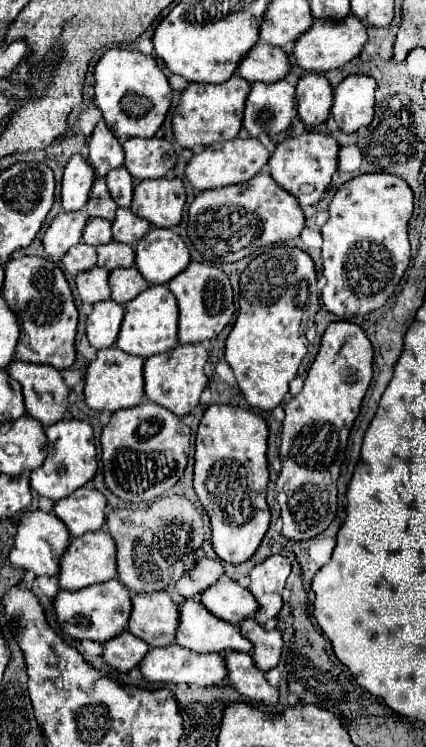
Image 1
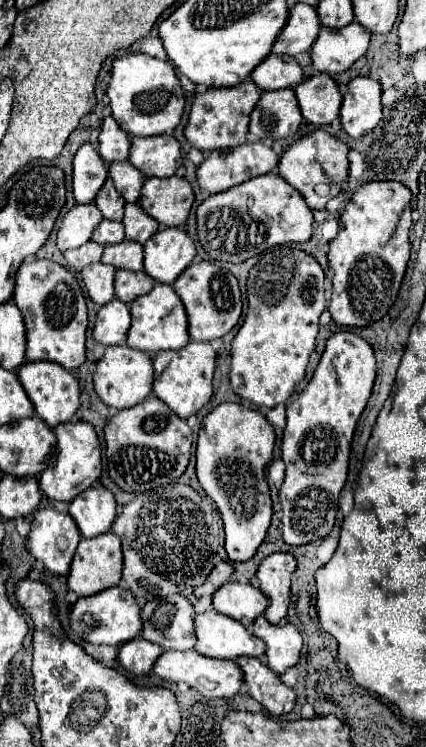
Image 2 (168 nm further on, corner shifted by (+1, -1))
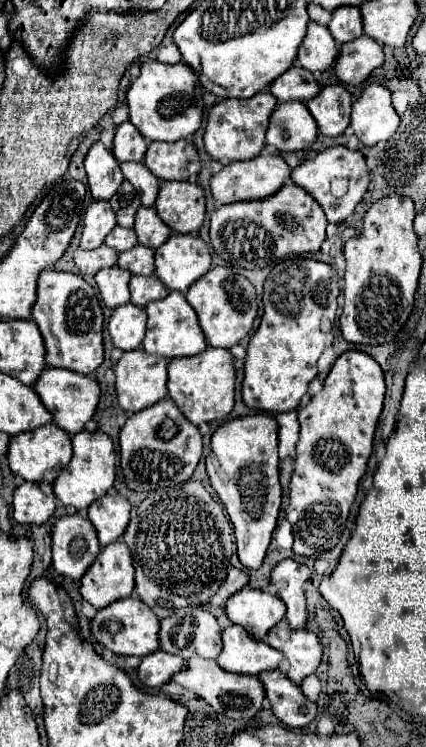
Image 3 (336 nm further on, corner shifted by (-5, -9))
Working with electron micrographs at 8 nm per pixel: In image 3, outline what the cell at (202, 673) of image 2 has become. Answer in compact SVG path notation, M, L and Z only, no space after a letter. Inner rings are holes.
M190 657L188 659L188 669L182 673L176 673L172 677L178 685L194 691L198 697L202 697L214 711L222 713L224 717L230 719L242 719L248 721L256 717L256 713L262 709L264 701L264 685L260 685L258 677L244 677L236 673L228 673L220 669L220 665L214 659L200 659L200 657Z

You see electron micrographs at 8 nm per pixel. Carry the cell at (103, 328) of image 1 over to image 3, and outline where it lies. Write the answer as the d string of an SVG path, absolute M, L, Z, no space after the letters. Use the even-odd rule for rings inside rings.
M132 303L118 307L110 317L108 331L114 345L122 351L138 349L146 331L146 311Z

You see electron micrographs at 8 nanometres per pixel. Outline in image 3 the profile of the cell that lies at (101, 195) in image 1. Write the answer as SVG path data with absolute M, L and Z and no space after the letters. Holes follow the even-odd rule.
M124 181L120 185L120 189L112 195L110 205L116 213L118 225L122 225L122 227L132 227L134 225L134 215L140 209L140 197L138 197L138 193L132 187L130 181Z

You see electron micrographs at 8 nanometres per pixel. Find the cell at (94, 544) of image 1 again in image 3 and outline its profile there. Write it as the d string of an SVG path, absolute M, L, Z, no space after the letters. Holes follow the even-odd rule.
M120 539L112 545L106 545L98 559L82 577L80 593L96 609L130 597L134 591L134 567L130 549Z

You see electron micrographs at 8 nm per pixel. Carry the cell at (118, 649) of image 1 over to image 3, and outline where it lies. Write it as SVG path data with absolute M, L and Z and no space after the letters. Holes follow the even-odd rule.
M156 651L142 659L142 663L138 667L138 677L148 687L160 687L160 685L168 683L172 679L172 675L176 675L184 669L186 669L186 659L164 653L164 651Z

